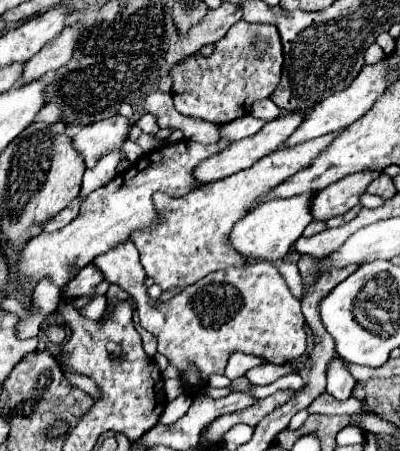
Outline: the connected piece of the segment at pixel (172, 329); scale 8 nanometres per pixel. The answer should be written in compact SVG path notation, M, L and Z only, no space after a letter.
M132 241L116 245L98 255L92 263L106 273L110 283L116 283L130 295L140 325L158 339L158 353L162 353L180 373L188 371L190 365L198 369L200 383L194 389L208 385L210 375L224 375L226 363L234 351L256 357L262 355L262 359L274 365L290 363L306 351L306 321L300 301L290 293L278 267L268 261L214 271L166 303L148 297L144 269Z

